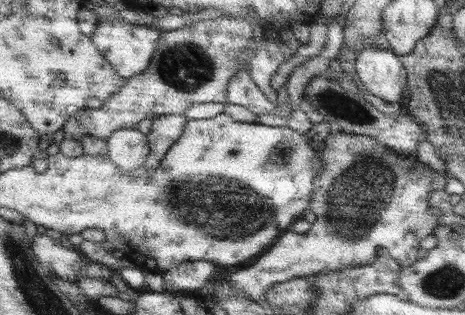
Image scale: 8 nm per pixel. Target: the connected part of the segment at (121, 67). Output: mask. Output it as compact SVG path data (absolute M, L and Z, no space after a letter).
M111 17L108 20L101 19L90 39L94 47L98 49L98 53L112 65L112 69L127 81L148 69L156 45L160 41L160 32L154 28L142 26L142 24L138 26Z

